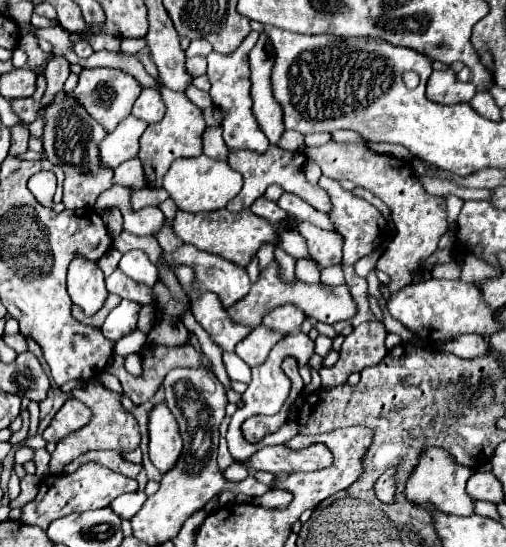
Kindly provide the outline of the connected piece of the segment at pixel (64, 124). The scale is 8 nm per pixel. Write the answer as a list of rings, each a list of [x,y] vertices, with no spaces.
[[[63,93],[57,95],[57,99],[43,111],[45,117],[45,155],[51,163],[57,163],[65,171],[65,183],[63,183],[63,205],[65,209],[79,209],[79,207],[93,207],[95,199],[101,191],[109,189],[113,185],[113,171],[101,167],[101,161],[97,157],[99,143],[107,135],[107,131],[93,121],[85,109],[75,101],[75,97],[63,97]]]

